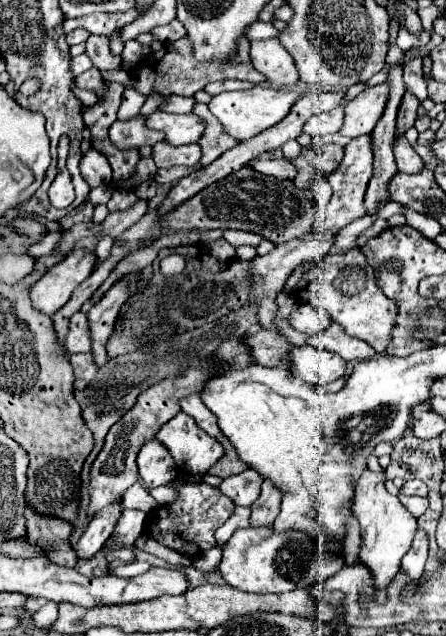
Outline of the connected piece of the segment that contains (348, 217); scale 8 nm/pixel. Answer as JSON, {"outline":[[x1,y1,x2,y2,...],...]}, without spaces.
{"outline":[[361,135,357,139,351,139,351,143,345,147,345,157,339,163,339,167,327,175,329,185,333,187,333,197,327,203,325,211,323,211,323,241,331,247,335,241,335,235,339,233,339,229,343,229,347,223,353,223,359,217,365,217,365,205,363,205,363,195,367,189,367,183,371,179,371,171,373,171,373,151,371,151,371,137,369,135]]}

